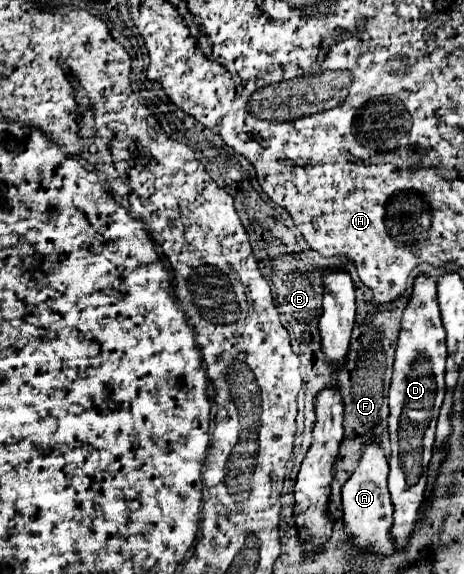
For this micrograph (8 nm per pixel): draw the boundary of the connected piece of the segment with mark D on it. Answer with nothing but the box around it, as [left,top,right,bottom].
[388,273,446,547]

